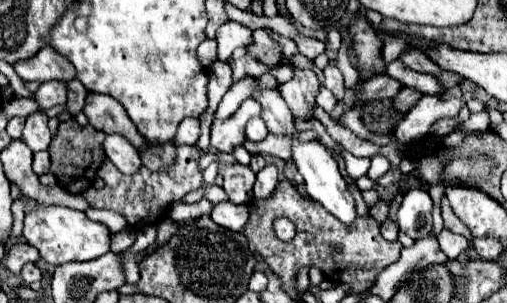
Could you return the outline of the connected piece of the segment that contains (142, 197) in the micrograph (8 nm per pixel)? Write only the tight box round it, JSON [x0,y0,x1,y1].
[83,145,203,227]

